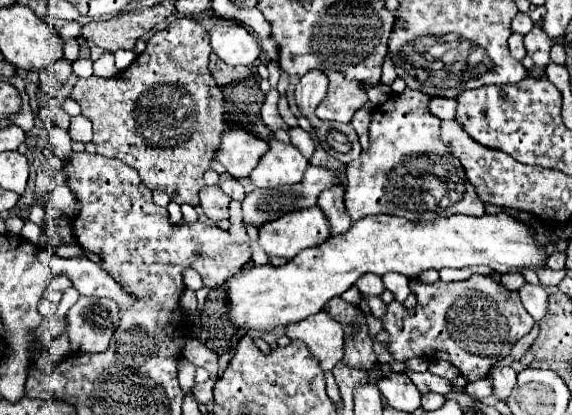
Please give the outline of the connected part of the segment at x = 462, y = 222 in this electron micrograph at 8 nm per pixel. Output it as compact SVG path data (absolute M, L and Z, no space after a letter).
M497 213L497 215L451 215L451 217L439 217L435 221L407 221L403 217L395 215L371 215L361 221L355 221L351 229L343 235L333 235L329 237L323 245L303 249L297 253L291 261L287 261L281 267L251 267L243 269L235 279L229 279L225 283L227 295L229 295L229 305L231 305L231 321L239 327L247 329L261 329L261 331L271 331L275 327L285 327L289 323L301 321L325 307L325 303L333 297L339 297L345 293L361 275L365 273L375 273L375 275L385 275L389 271L397 271L405 277L417 277L421 271L427 269L443 269L443 267L453 267L453 269L463 269L463 267L475 267L475 265L487 265L495 269L497 273L507 273L507 271L521 271L523 267L537 269L539 265L545 265L547 261L547 243L549 237L539 233L531 235L529 227L507 213Z

